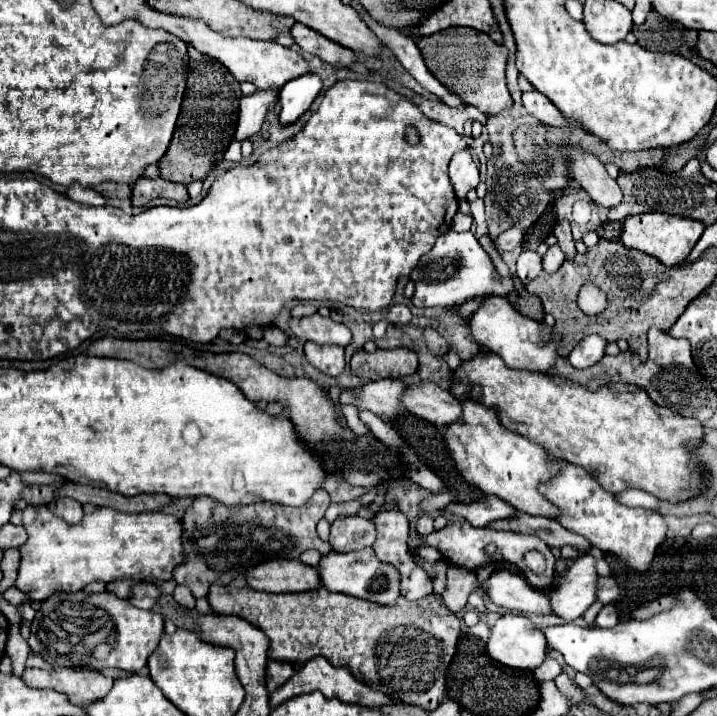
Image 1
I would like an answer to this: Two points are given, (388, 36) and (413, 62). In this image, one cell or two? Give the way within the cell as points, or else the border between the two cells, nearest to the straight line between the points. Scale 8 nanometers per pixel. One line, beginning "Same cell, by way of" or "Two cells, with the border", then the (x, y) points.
Same cell, by way of (407, 59)

